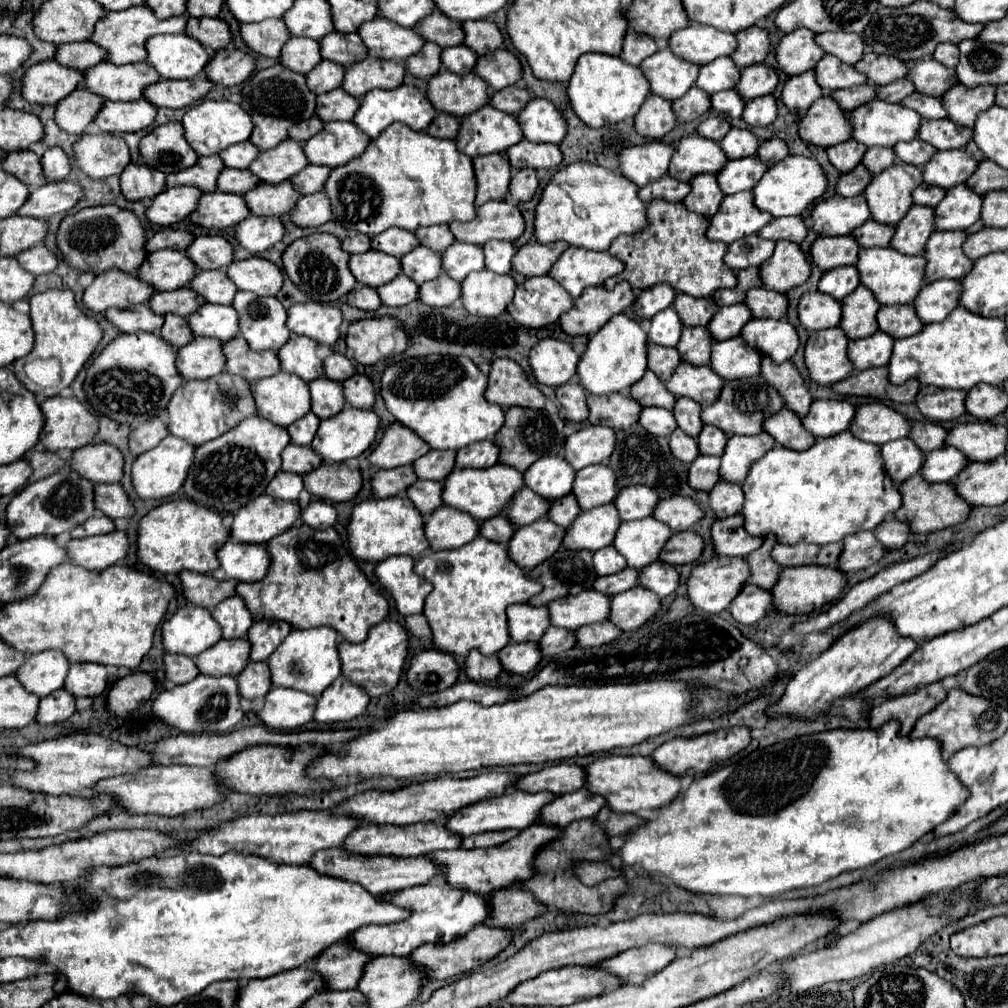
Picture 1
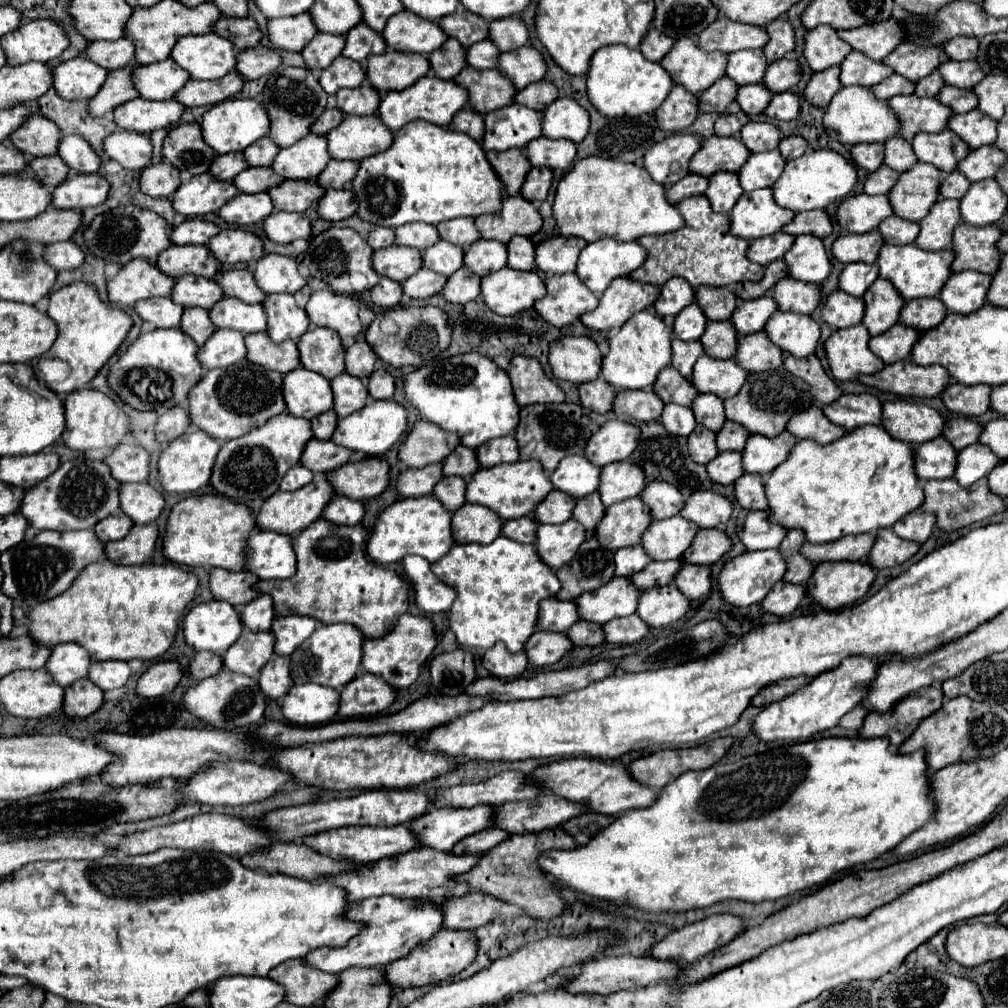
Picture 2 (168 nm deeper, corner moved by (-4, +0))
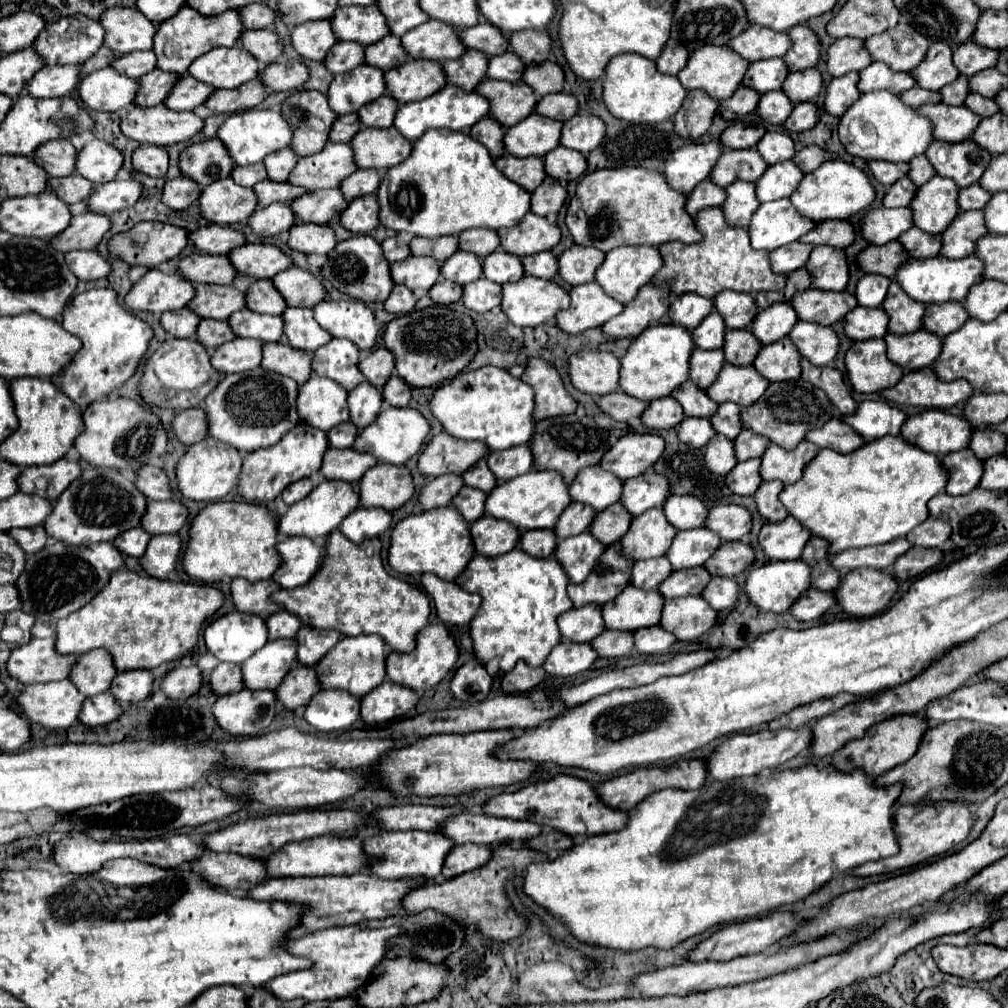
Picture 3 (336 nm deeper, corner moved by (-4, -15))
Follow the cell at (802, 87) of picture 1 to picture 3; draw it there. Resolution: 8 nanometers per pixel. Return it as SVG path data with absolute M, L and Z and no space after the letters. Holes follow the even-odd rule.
M851 71L843 77L833 79L827 87L825 111L835 117L841 117L861 95L861 91L857 91L857 81L859 81L857 71Z

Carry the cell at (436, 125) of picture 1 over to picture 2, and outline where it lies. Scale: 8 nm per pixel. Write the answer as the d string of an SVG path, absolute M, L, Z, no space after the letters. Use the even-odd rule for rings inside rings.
M471 108L459 110L455 114L455 120L451 120L449 128L455 132L465 132L467 136L471 136L477 142L483 140L483 116Z

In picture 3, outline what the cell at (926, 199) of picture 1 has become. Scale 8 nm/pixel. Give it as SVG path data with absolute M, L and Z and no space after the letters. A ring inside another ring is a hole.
M975 183L971 187L961 189L961 193L959 193L959 207L963 211L981 209L981 207L987 205L987 199L991 199L991 193L987 189L983 189L979 183Z

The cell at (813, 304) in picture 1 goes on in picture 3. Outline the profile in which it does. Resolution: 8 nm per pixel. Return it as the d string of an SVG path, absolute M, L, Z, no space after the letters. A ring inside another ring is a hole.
M855 307L845 317L845 333L849 339L871 339L871 337L885 337L887 335L887 313L883 313L883 307L871 309L871 307Z

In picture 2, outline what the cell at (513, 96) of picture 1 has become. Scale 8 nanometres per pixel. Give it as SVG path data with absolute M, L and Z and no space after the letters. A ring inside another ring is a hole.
M539 80L539 82L533 82L533 84L529 84L527 88L519 90L513 100L515 100L517 104L521 104L521 106L531 108L531 110L543 110L543 108L549 106L555 98L557 98L557 88L555 88L551 82Z

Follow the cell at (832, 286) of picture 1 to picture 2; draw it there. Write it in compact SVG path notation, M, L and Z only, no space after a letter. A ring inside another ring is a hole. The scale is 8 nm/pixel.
M847 264L839 276L839 290L851 296L863 296L863 292L877 280L879 272L873 264Z

